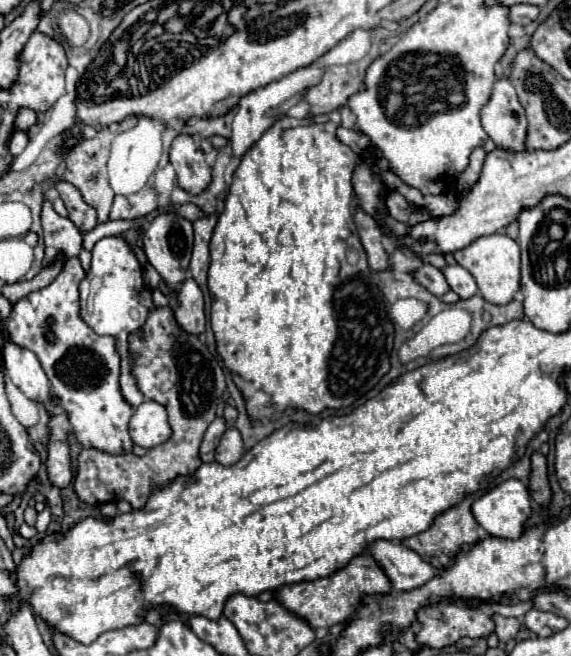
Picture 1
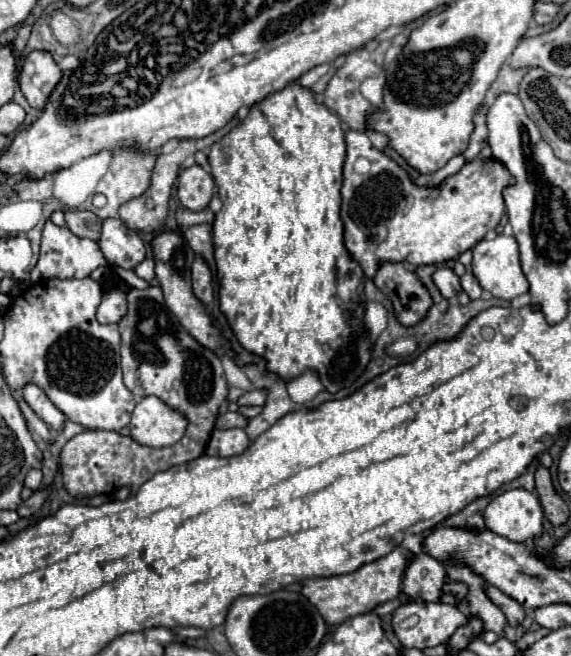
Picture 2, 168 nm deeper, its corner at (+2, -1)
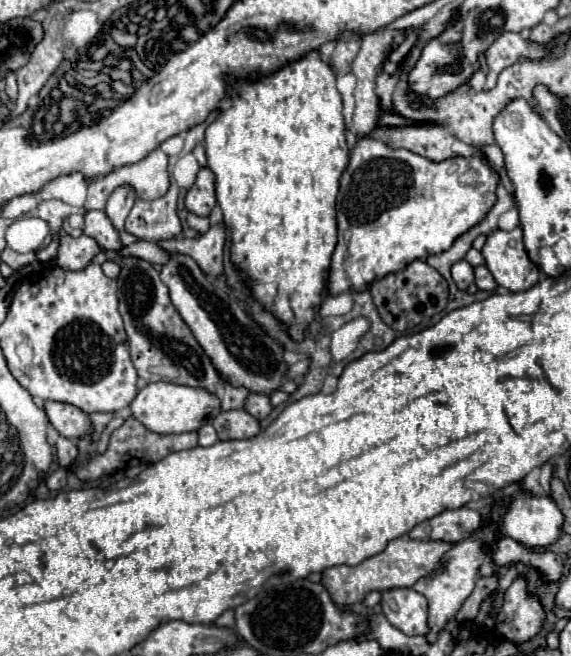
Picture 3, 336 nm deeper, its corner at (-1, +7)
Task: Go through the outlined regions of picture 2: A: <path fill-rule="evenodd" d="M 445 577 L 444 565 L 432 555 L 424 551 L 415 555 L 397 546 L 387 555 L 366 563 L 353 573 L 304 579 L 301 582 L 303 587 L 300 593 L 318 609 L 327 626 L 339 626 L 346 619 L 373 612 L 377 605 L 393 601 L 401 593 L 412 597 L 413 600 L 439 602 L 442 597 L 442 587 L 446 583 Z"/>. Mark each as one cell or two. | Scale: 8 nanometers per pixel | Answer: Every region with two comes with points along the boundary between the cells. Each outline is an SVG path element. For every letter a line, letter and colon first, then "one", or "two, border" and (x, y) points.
A: two, border (412, 554), (402, 572), (402, 592)

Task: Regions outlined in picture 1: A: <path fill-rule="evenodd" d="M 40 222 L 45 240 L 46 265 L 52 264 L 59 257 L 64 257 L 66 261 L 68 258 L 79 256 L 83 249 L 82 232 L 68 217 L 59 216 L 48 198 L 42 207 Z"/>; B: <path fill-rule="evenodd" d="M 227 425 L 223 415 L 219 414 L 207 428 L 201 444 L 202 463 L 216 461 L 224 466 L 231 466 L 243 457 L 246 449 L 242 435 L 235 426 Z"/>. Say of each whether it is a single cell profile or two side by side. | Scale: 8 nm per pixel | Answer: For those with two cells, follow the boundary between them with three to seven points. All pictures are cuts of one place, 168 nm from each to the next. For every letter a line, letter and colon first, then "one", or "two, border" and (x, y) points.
A: one
B: two, border (229, 427), (220, 437), (215, 447), (214, 460)

